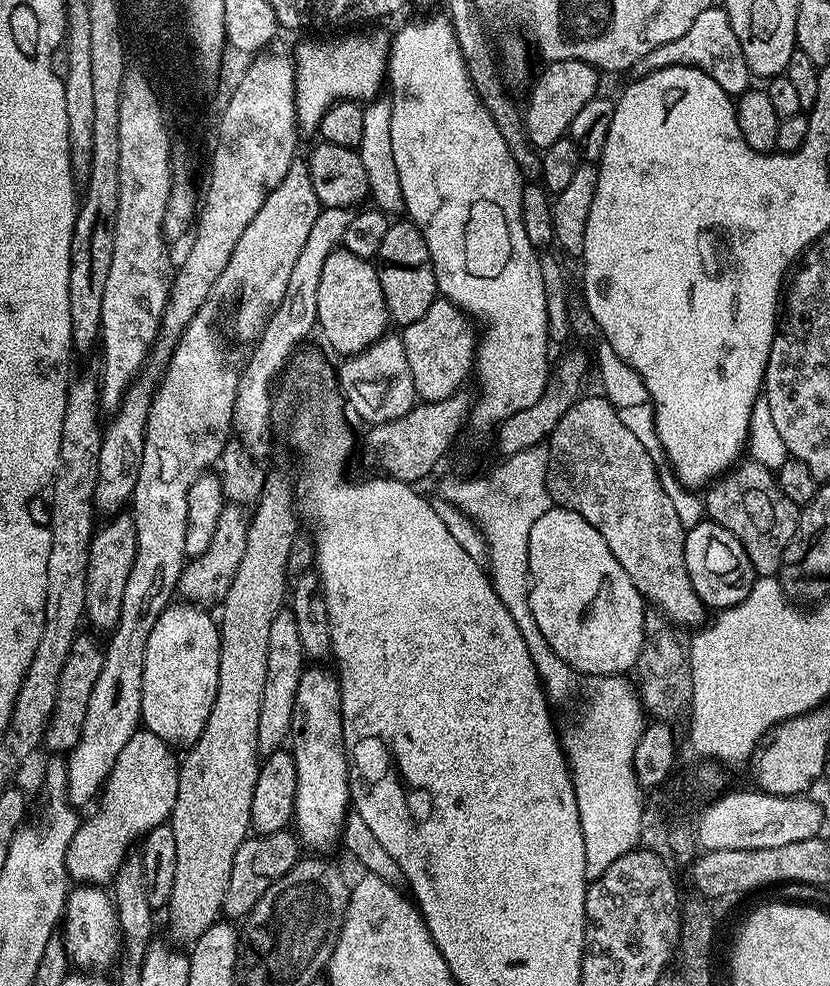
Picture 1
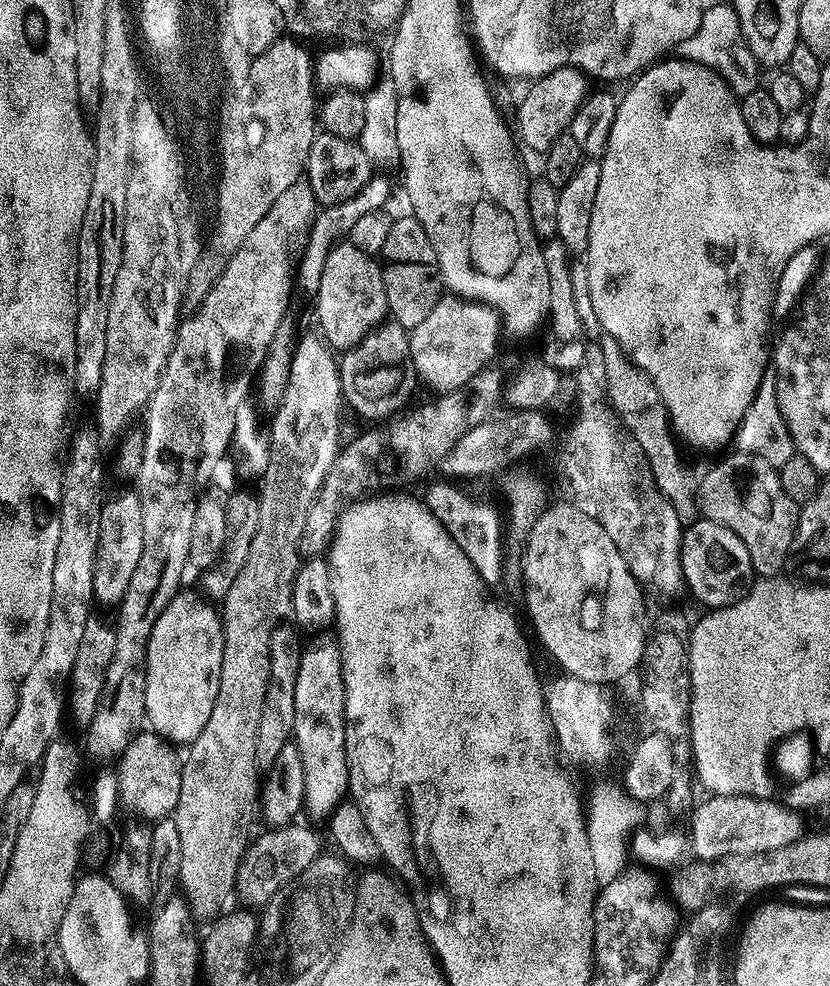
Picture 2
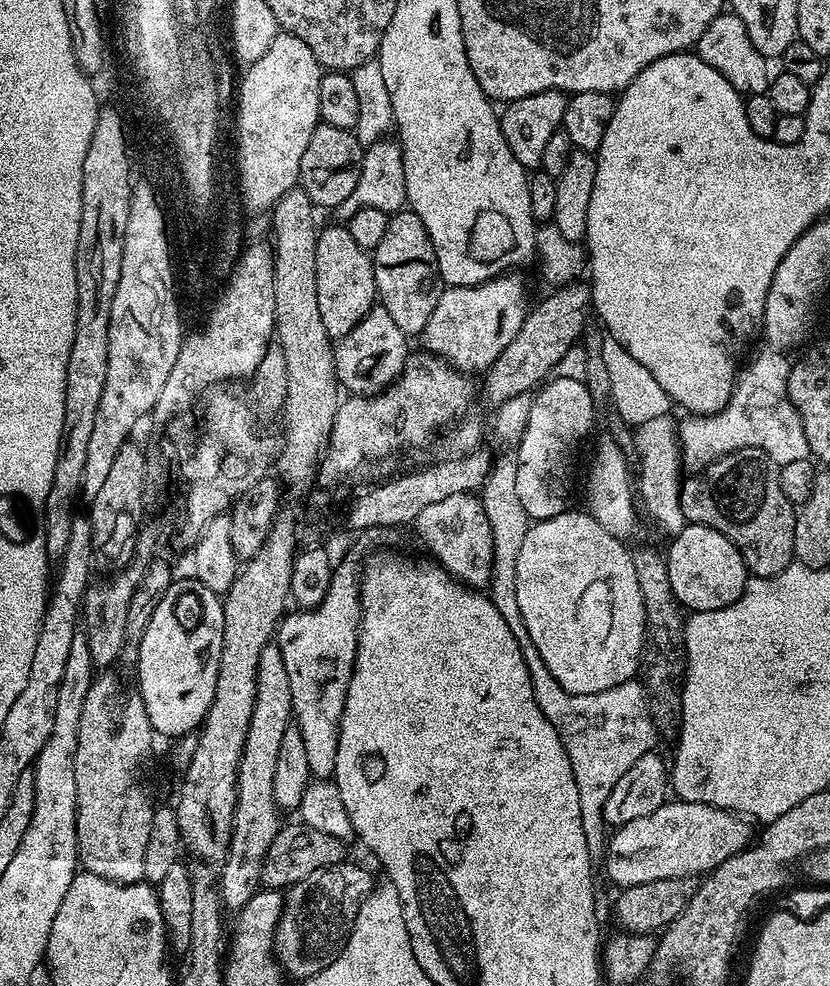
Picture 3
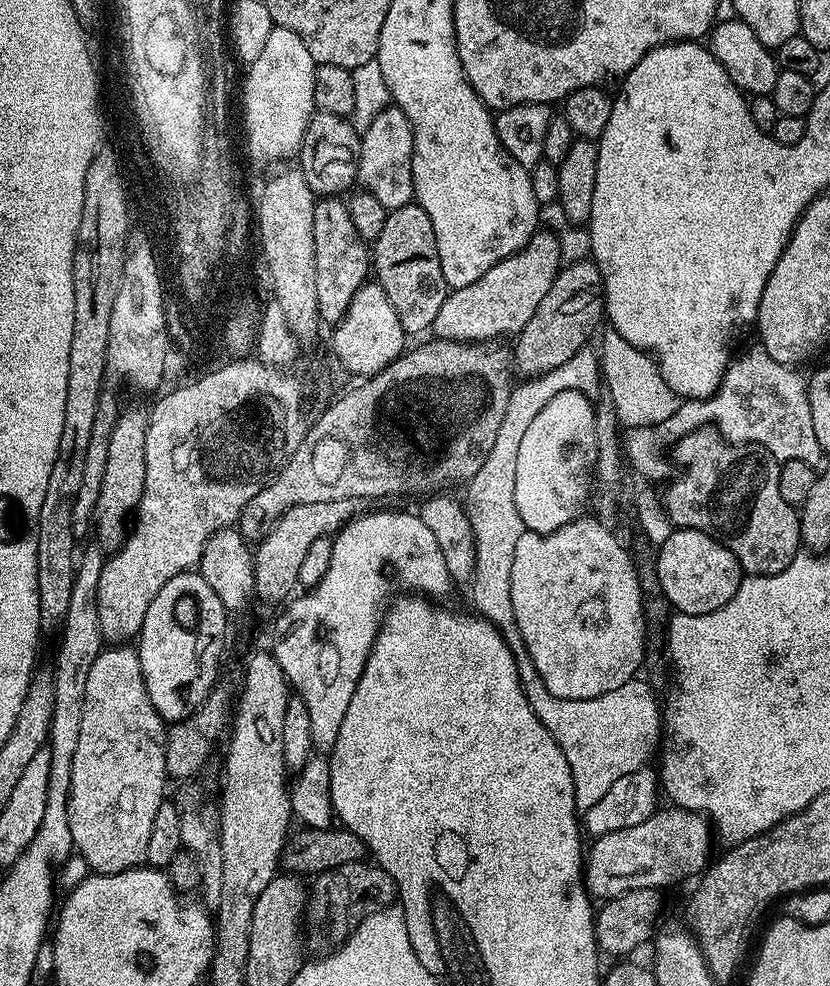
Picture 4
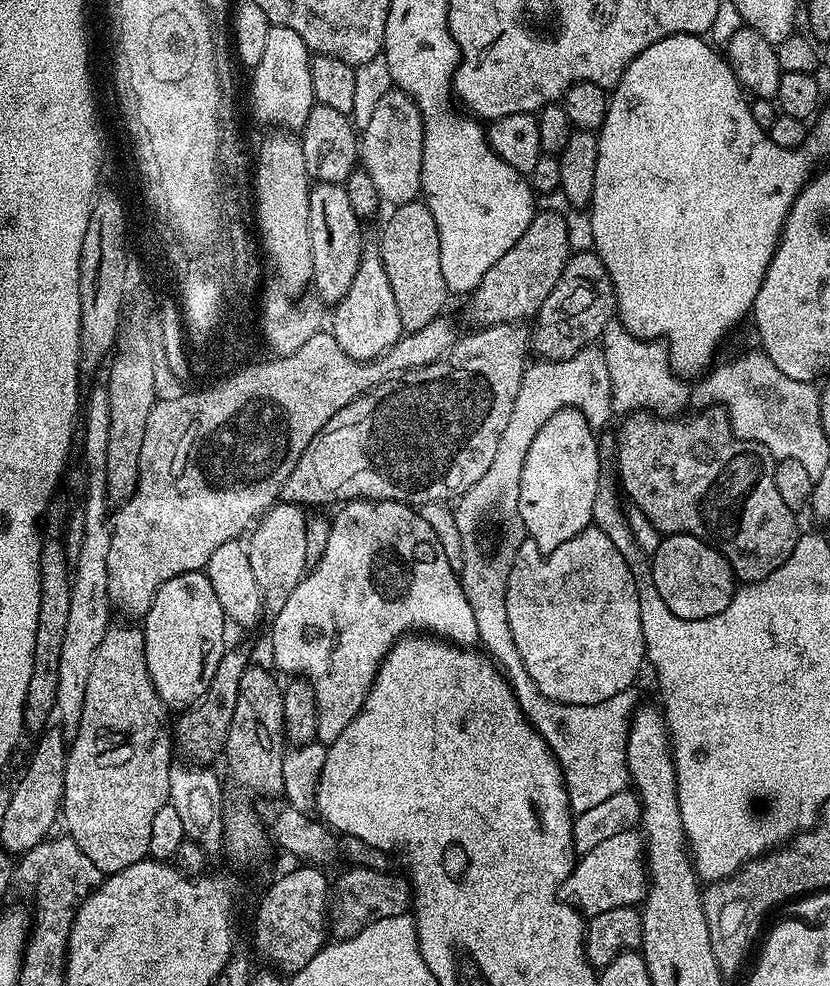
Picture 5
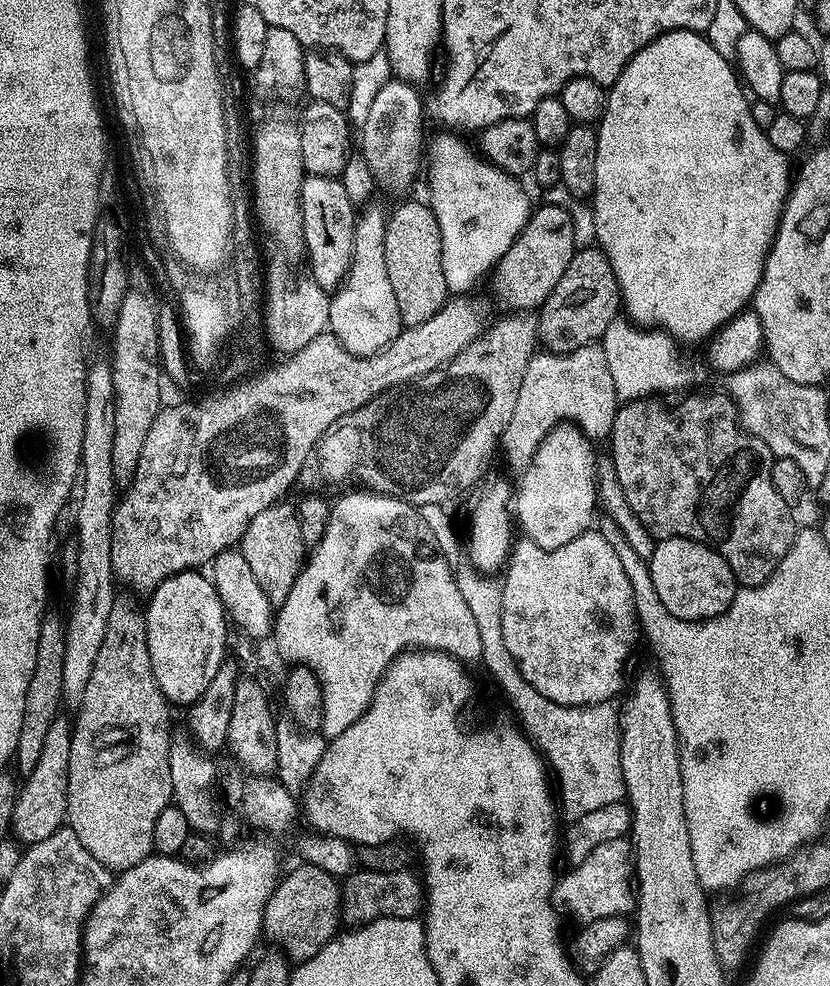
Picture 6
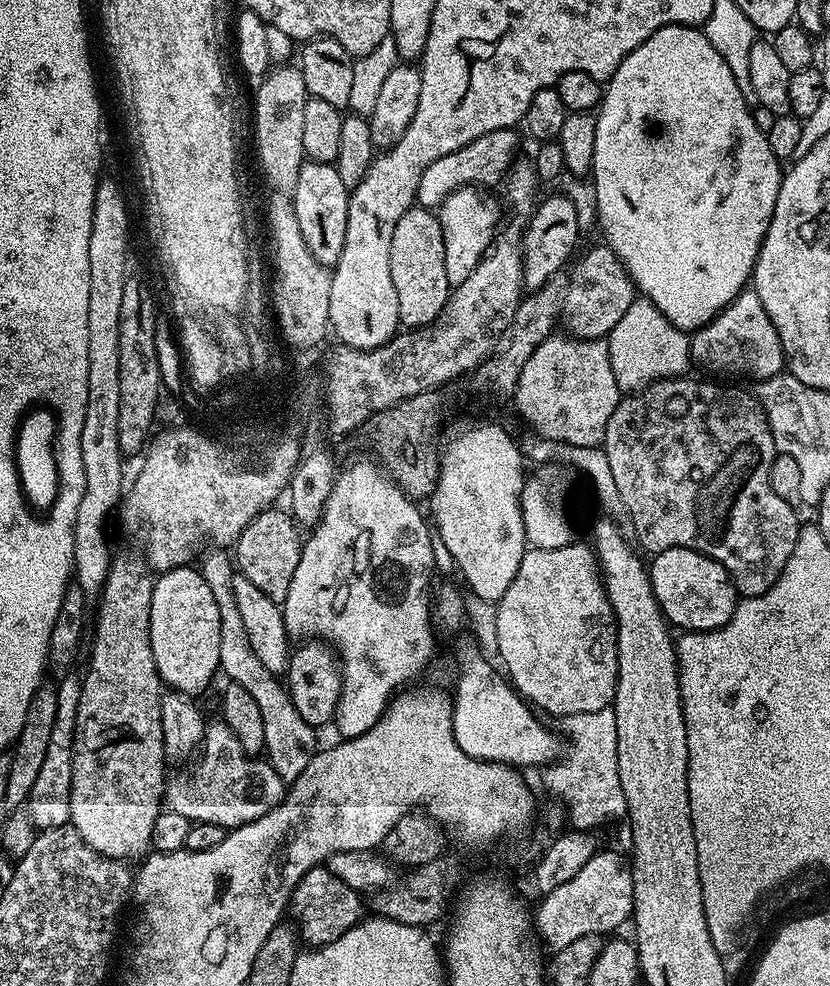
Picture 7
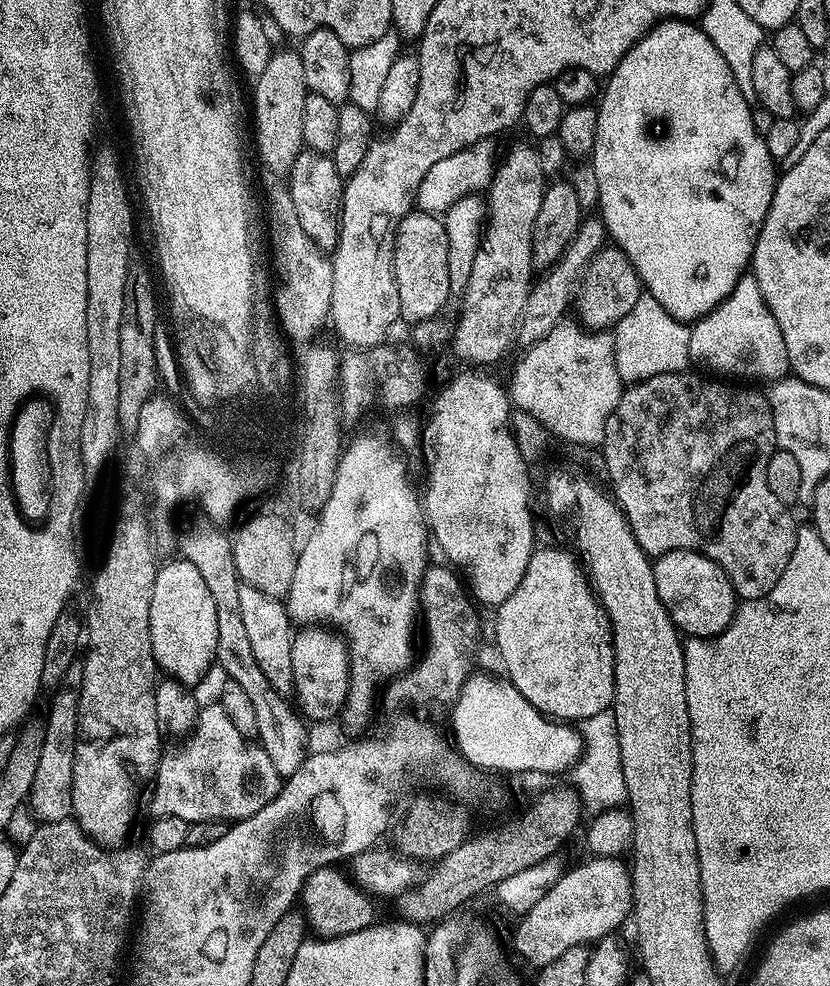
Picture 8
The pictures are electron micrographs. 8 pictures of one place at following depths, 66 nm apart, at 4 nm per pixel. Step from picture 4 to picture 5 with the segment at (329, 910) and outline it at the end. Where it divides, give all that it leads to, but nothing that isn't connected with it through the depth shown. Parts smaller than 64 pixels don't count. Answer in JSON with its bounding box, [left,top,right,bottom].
[328,866,412,940]

